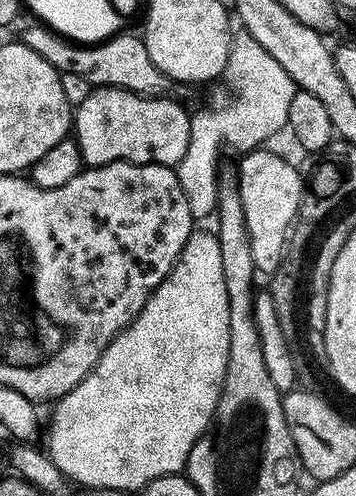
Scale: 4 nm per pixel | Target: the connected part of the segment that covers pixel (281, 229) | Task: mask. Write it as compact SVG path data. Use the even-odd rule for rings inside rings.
M263 147L243 154L239 160L240 194L246 211L246 227L250 231L250 252L254 255L257 274L271 275L284 259L290 230L298 217L296 212L302 209L300 196L306 193L306 181L300 178L299 168L290 166Z

